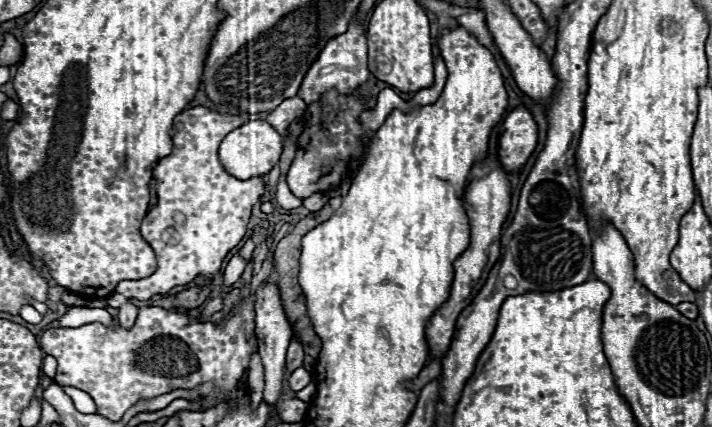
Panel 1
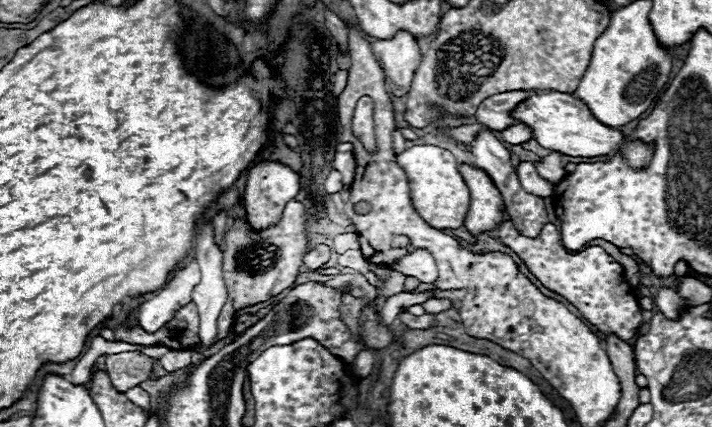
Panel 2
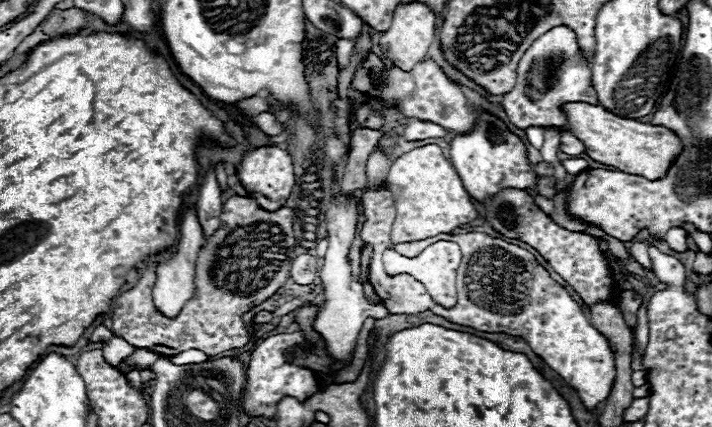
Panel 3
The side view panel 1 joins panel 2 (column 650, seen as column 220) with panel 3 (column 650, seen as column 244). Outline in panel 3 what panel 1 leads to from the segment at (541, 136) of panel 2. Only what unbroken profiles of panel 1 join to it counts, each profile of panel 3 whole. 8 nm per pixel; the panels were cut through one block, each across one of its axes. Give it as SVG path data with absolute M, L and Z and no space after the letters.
M586 102L566 104L564 112L570 116L570 120L568 120L570 124L566 124L562 130L574 132L584 142L586 154L592 160L614 166L620 172L646 176L648 180L664 178L670 164L682 152L682 140L664 126L654 126L654 124L640 122L640 120L620 118L602 106L592 106Z

